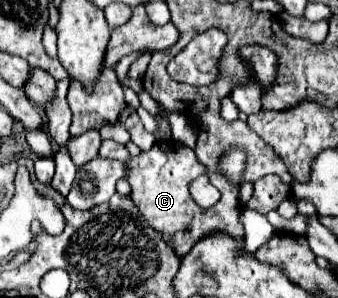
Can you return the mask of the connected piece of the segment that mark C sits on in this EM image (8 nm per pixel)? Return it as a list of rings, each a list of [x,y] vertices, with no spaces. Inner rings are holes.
[[[160,141],[150,151],[140,153],[138,157],[130,157],[128,161],[130,173],[128,183],[132,187],[132,201],[138,207],[140,215],[148,221],[154,231],[162,233],[162,239],[176,251],[176,255],[182,259],[198,241],[200,237],[208,237],[212,233],[226,233],[236,241],[244,239],[244,227],[238,219],[242,205],[238,199],[240,189],[232,185],[222,175],[210,175],[210,183],[218,187],[222,193],[220,201],[208,209],[202,209],[194,203],[190,197],[188,185],[204,171],[204,167],[198,163],[194,151],[178,141]]]

